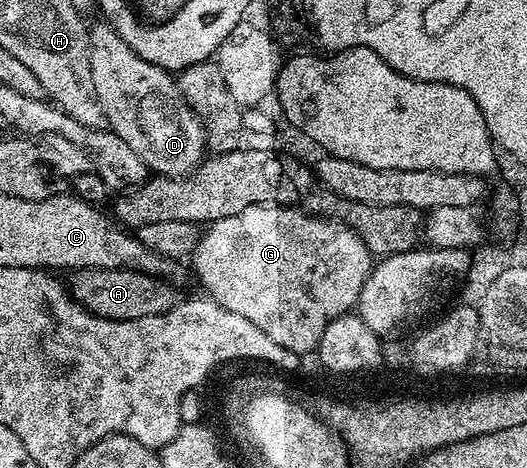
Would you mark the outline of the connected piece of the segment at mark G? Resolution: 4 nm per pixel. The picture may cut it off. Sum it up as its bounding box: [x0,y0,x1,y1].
[192,204,372,354]

